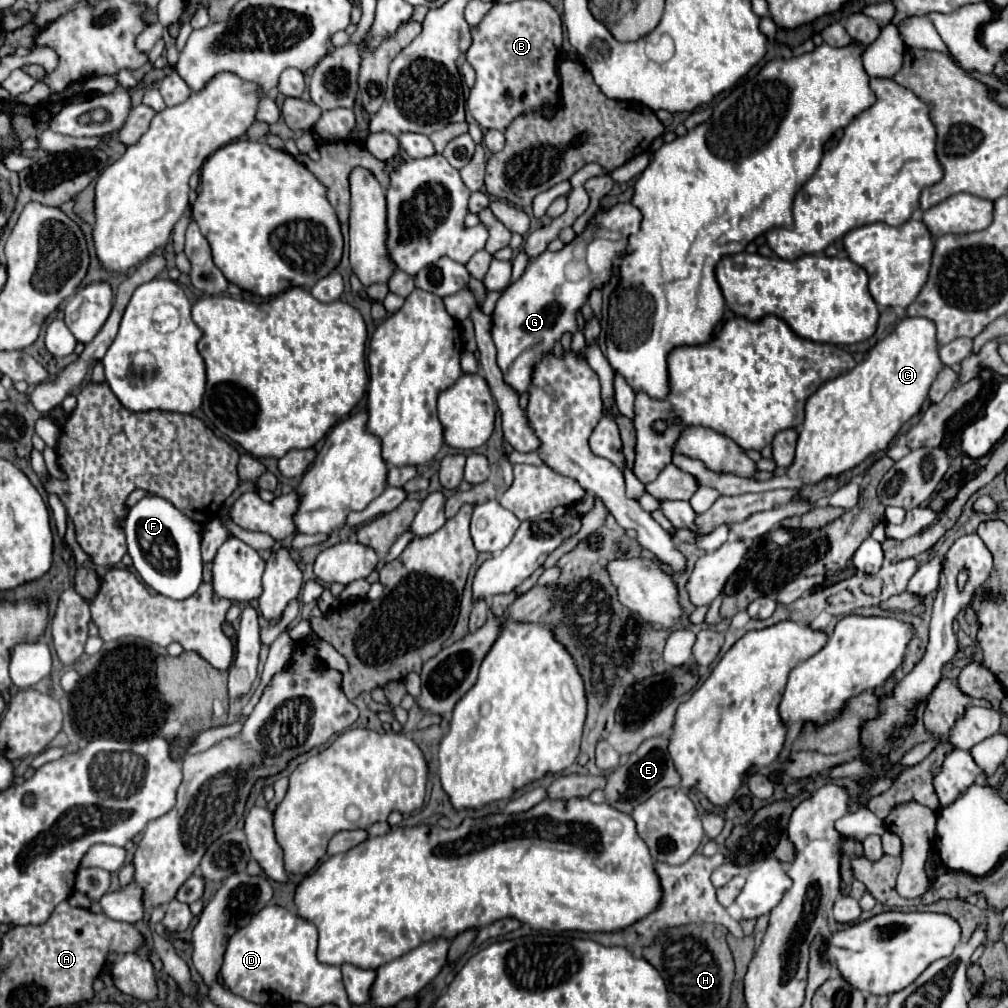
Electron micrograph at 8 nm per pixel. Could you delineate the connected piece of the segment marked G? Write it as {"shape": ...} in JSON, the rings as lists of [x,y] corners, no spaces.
{"shape":[[[618,203],[608,211],[598,211],[590,227],[568,243],[562,251],[544,251],[532,261],[524,275],[510,285],[492,313],[498,367],[504,375],[504,383],[522,395],[532,377],[532,367],[544,353],[550,353],[562,333],[576,331],[576,311],[586,303],[590,289],[610,279],[612,263],[626,249],[626,239],[640,223],[640,211],[630,203]]]}

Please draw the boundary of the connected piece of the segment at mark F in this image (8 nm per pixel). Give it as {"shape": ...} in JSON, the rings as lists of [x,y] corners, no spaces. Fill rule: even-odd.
{"shape":[[[142,497],[130,509],[124,521],[124,533],[134,569],[156,593],[182,601],[198,591],[202,583],[200,525],[186,519],[186,515],[182,515],[170,501],[158,497]]]}

